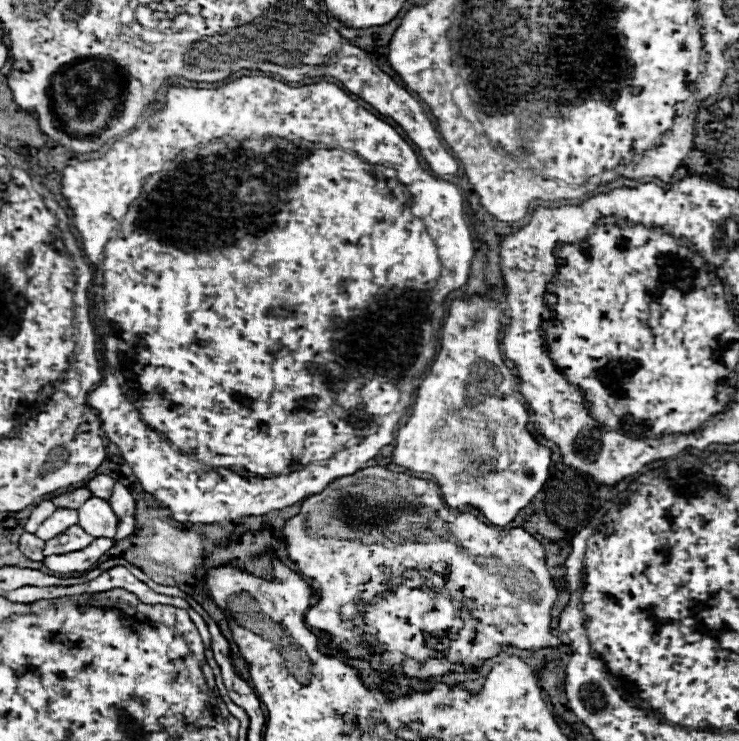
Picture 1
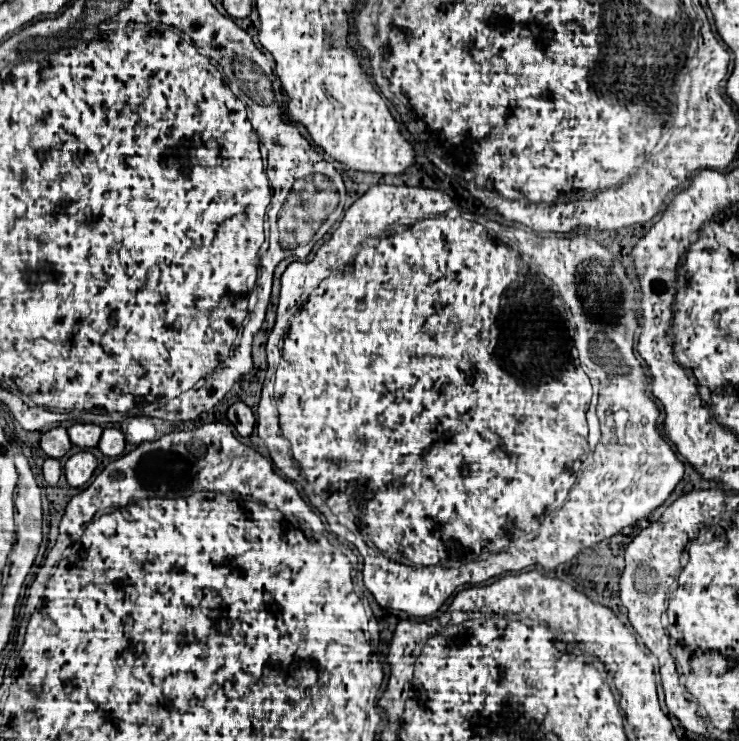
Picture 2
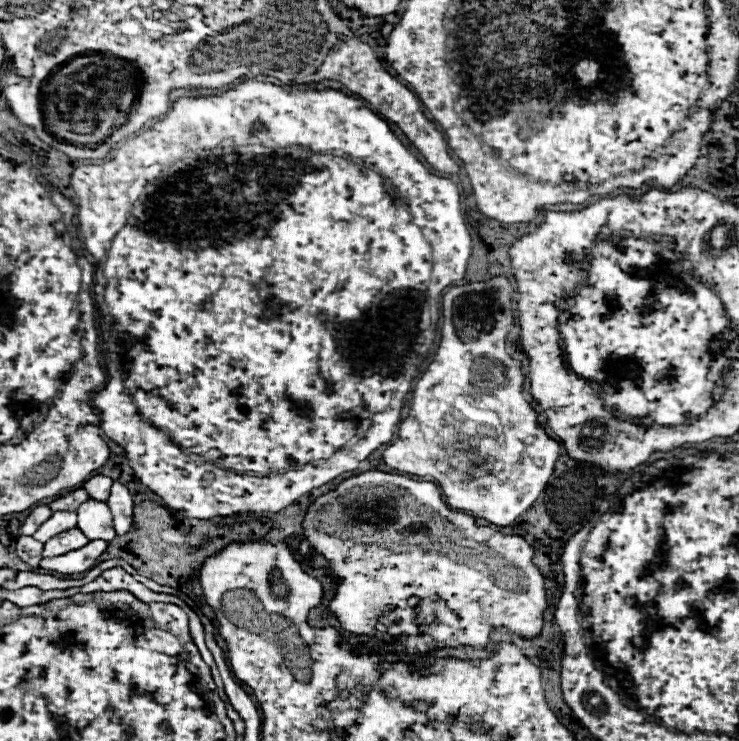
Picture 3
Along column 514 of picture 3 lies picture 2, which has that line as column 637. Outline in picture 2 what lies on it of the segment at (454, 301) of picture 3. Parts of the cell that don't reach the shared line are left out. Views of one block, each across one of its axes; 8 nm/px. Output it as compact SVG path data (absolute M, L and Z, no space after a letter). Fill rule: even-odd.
M388 184L372 186L362 198L358 198L346 210L332 238L320 246L312 262L306 264L292 262L282 274L276 326L266 346L268 370L270 372L274 372L276 368L278 370L274 374L274 384L264 382L264 386L266 386L266 394L274 394L274 402L278 406L278 416L282 422L282 434L286 434L286 438L292 444L294 460L302 466L308 482L314 484L316 494L322 496L322 500L328 504L328 508L340 520L340 524L348 528L344 532L346 534L350 534L350 530L360 532L362 538L370 544L366 546L362 538L348 538L364 556L364 570L362 570L364 584L372 592L376 602L386 608L402 610L410 616L432 616L434 612L440 610L440 606L448 600L448 596L462 584L482 582L492 576L507 571L521 571L534 564L542 566L544 570L554 570L556 566L570 562L582 550L592 548L594 544L614 536L622 528L638 522L640 518L648 518L650 512L656 510L670 496L670 492L684 476L684 464L676 458L674 450L660 434L658 428L660 410L648 398L646 392L650 379L640 360L636 360L632 348L640 327L636 320L638 288L626 276L622 264L616 262L614 256L604 246L590 240L584 232L572 232L568 234L568 238L554 234L552 238L534 240L530 252L526 254L526 262L530 262L534 272L540 274L540 278L534 278L520 268L520 256L516 250L492 238L482 224L457 218L461 216L461 211L452 208L456 208L456 204L448 194L440 190L430 190L420 186L388 186ZM398 220L400 226L410 226L410 228L396 234L382 234L386 226ZM372 546L384 552L400 552L410 562L422 566L406 566L400 562L390 562L388 558L382 558L382 554L378 554L378 550L374 550Z

